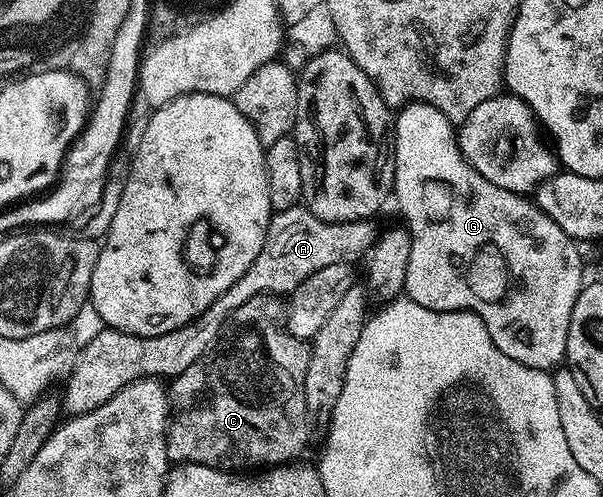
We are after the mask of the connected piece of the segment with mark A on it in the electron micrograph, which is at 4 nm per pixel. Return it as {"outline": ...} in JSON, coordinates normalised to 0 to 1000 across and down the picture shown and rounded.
{"outline":[[[494,410],[461,423],[446,443],[443,475],[436,483],[436,499],[430,499],[430,515],[343,620],[328,640],[303,652],[303,660],[290,660],[284,668],[270,668],[264,676],[231,676],[212,672],[202,664],[171,660],[164,676],[131,708],[119,744],[111,755],[108,793],[104,791],[104,825],[109,835],[141,833],[146,825],[164,821],[187,793],[196,793],[211,773],[229,769],[232,761],[262,761],[285,765],[295,753],[310,748],[323,724],[342,718],[352,706],[370,658],[385,642],[386,630],[398,616],[406,616],[418,600],[434,596],[478,596],[486,581],[509,555],[529,547],[529,539],[544,539],[549,531],[579,527],[599,507],[610,505],[625,477],[627,457],[602,447],[544,447],[522,435],[504,412]]]}

